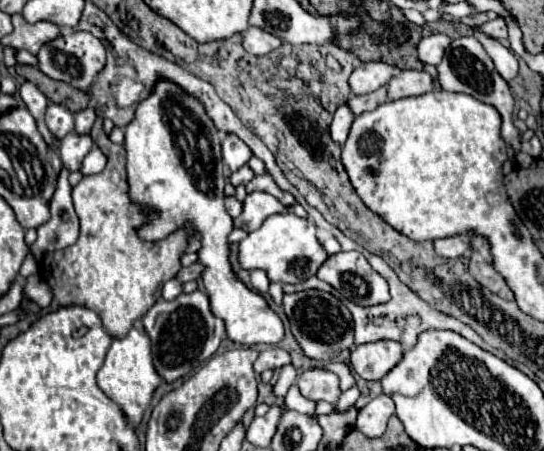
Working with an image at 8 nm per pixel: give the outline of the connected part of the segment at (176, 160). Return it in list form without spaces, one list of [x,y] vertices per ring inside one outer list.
[[[157,79],[151,95],[143,99],[137,109],[133,119],[125,127],[125,149],[127,149],[127,177],[129,177],[129,195],[137,203],[145,203],[149,209],[153,209],[153,221],[147,223],[145,227],[139,229],[139,235],[147,241],[159,241],[167,237],[171,231],[175,231],[185,219],[189,219],[195,229],[197,237],[201,237],[201,251],[199,251],[199,263],[205,265],[203,273],[203,285],[207,289],[207,295],[211,299],[211,311],[225,321],[227,327],[227,337],[235,343],[241,345],[279,345],[285,339],[285,329],[283,321],[279,315],[267,305],[265,297],[253,289],[249,289],[233,271],[229,253],[229,233],[233,231],[233,217],[227,213],[225,203],[223,203],[223,185],[227,177],[227,165],[223,163],[221,157],[221,139],[219,131],[215,129],[213,121],[207,115],[205,105],[189,95],[185,89],[181,89],[177,83],[169,79]]]

